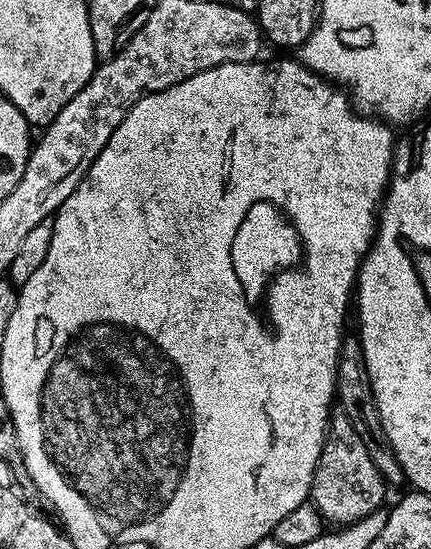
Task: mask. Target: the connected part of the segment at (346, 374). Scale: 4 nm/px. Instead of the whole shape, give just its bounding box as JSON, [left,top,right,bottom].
[335,334,404,484]

